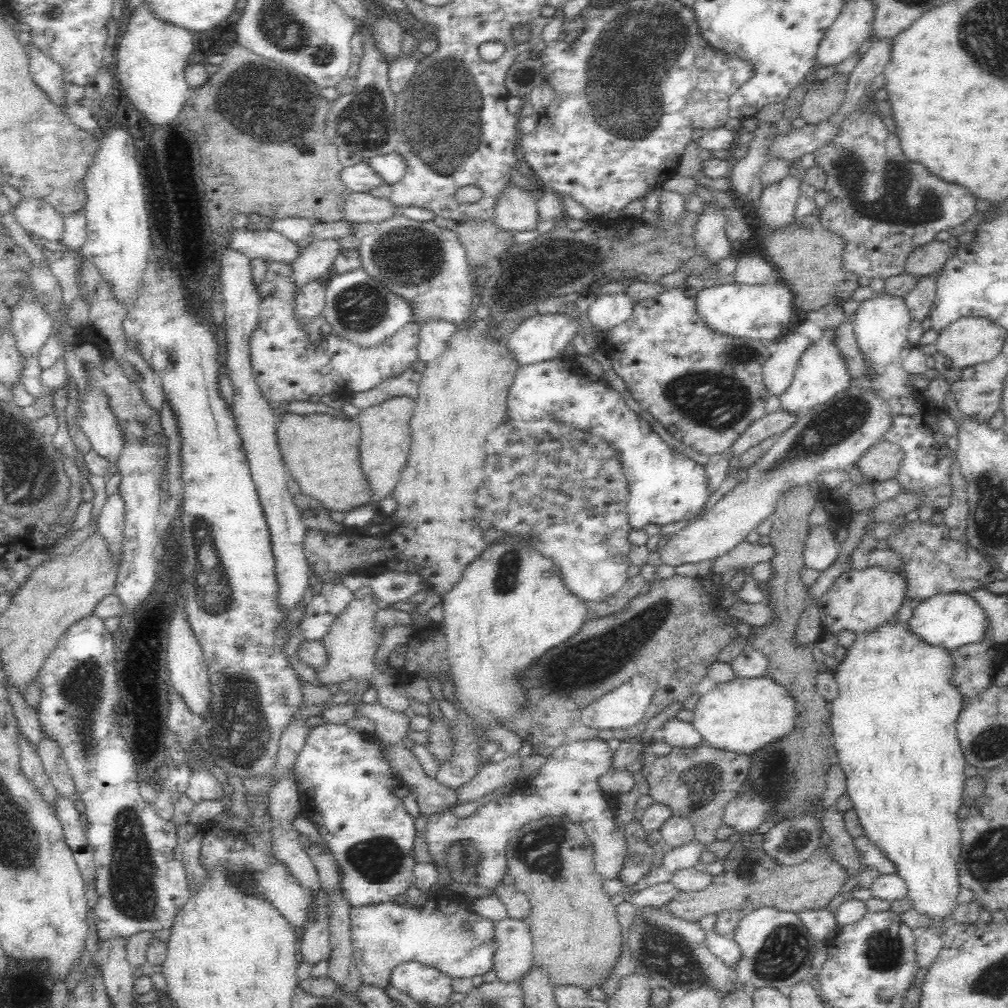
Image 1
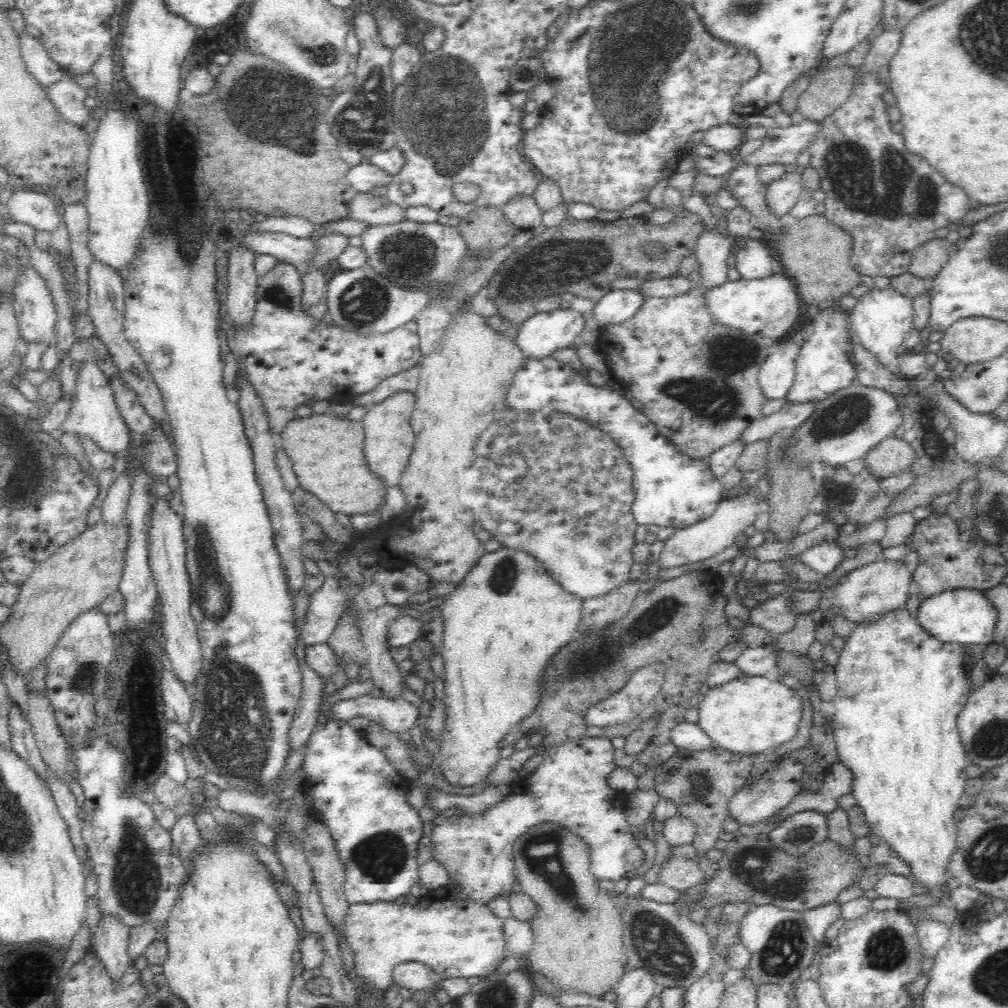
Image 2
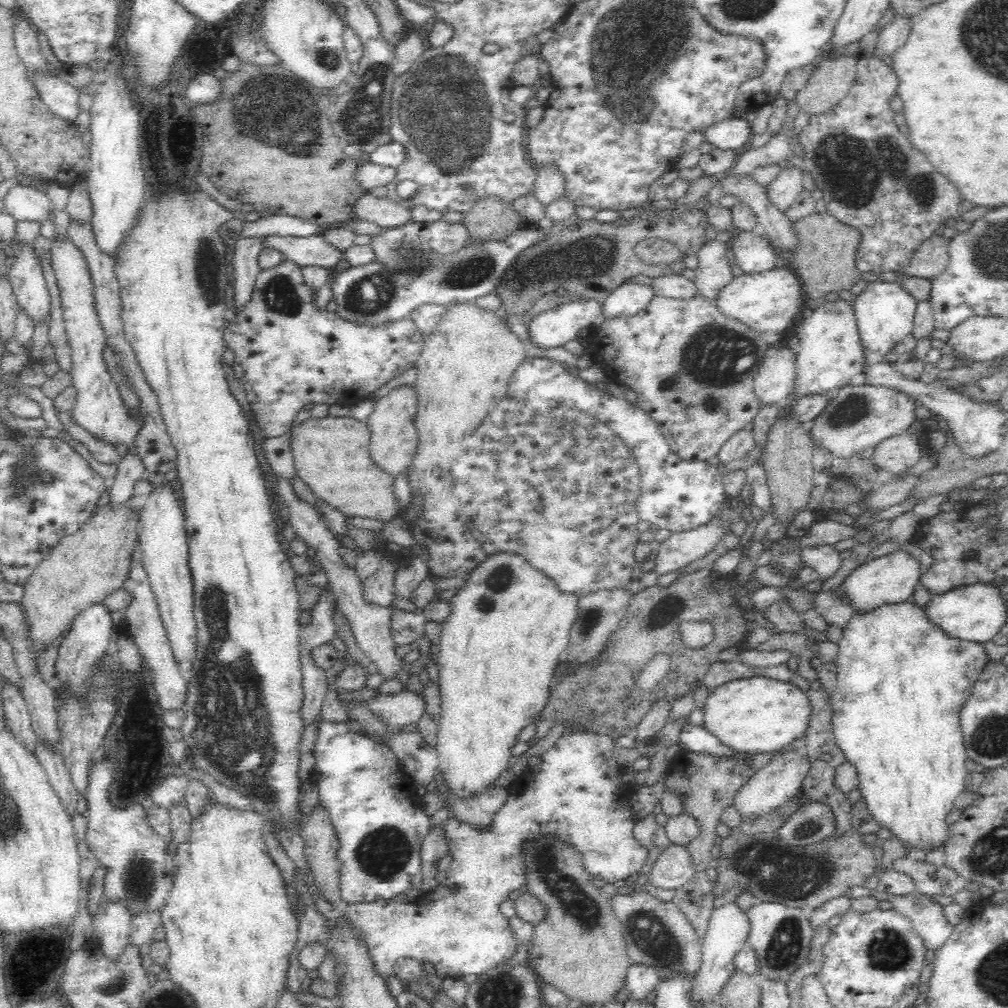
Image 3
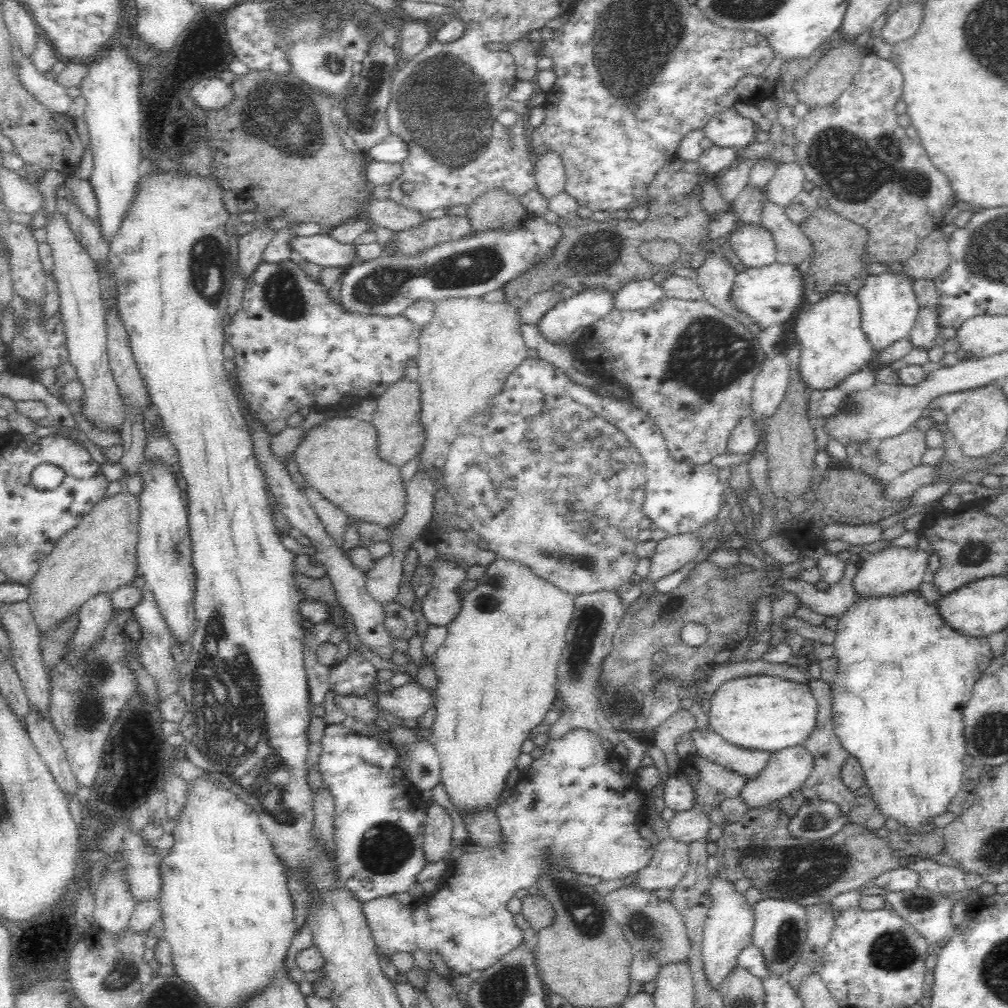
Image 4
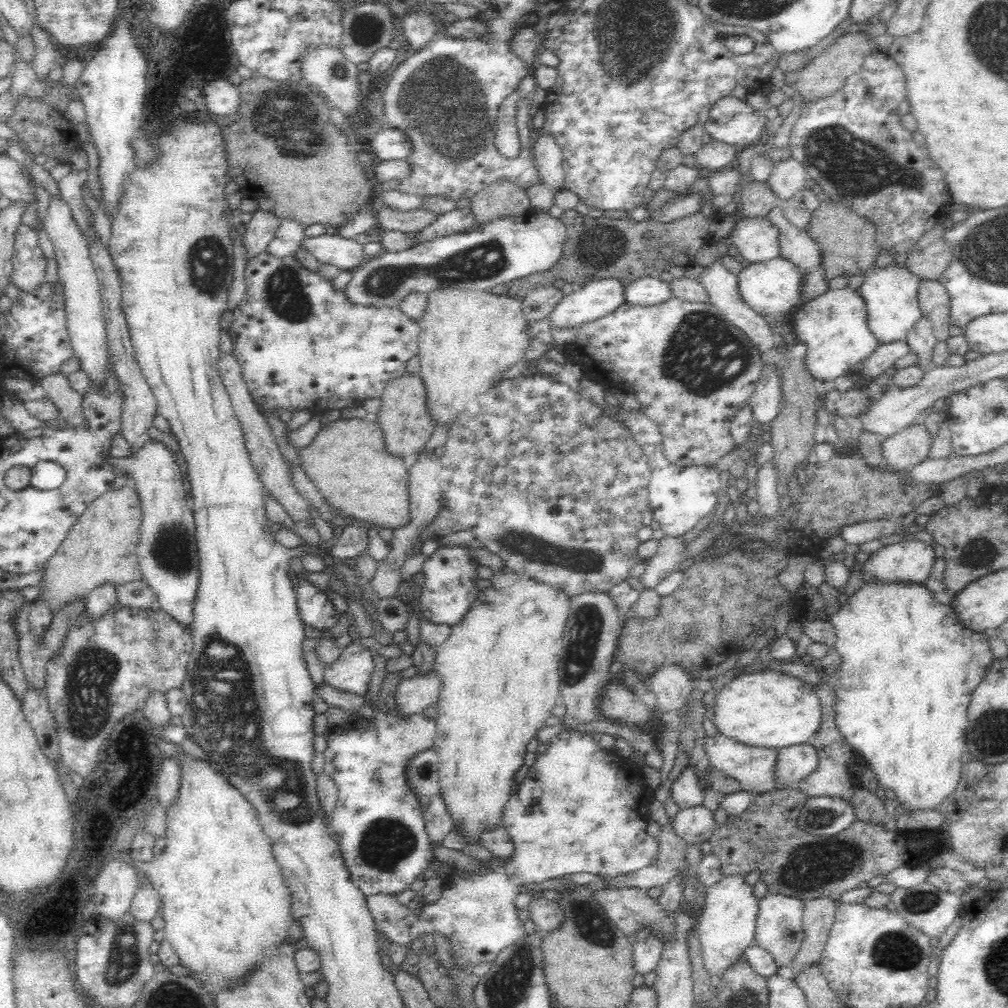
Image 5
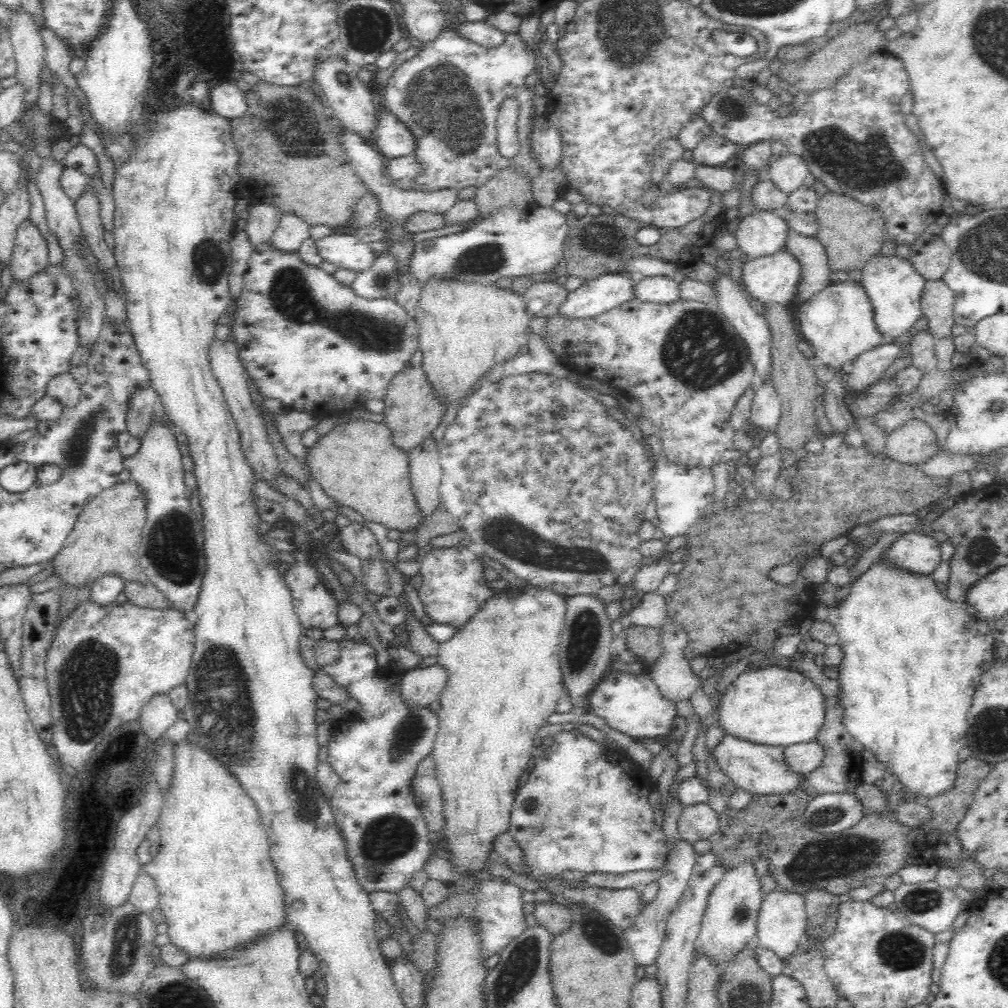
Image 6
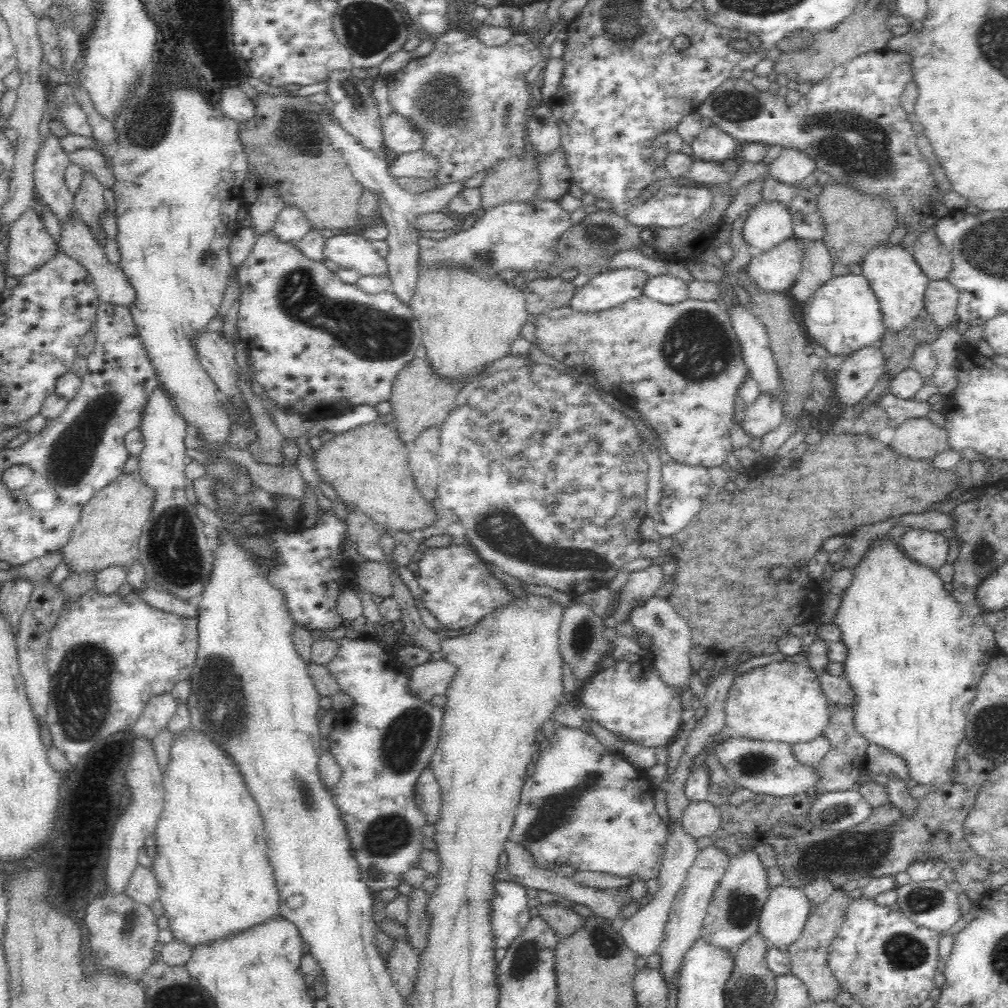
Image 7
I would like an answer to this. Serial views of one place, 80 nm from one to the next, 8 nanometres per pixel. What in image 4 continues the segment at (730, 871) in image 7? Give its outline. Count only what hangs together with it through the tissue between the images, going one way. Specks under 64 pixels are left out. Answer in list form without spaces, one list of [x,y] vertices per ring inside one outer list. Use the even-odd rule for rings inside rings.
[[[718,876],[710,883],[710,908],[707,908],[702,928],[702,959],[707,978],[713,986],[720,986],[732,968],[738,965],[740,952],[753,943],[754,907],[744,897],[745,892],[738,892],[732,881]]]

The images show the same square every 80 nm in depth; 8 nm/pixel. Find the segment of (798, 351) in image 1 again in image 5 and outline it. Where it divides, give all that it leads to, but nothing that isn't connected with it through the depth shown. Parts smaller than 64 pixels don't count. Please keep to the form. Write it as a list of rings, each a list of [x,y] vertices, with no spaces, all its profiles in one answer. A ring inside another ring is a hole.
[[[769,364],[765,367],[755,386],[755,391],[748,400],[753,410],[753,422],[758,427],[768,427],[778,416],[780,397],[780,383],[775,373],[775,366]]]

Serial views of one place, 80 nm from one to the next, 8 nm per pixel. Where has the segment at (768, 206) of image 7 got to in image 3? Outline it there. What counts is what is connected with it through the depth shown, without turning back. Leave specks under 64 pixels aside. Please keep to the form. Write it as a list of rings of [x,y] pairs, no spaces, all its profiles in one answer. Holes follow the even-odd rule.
[[[738,230],[728,243],[735,253],[734,263],[744,273],[763,271],[776,266],[774,248],[768,238],[751,230]]]

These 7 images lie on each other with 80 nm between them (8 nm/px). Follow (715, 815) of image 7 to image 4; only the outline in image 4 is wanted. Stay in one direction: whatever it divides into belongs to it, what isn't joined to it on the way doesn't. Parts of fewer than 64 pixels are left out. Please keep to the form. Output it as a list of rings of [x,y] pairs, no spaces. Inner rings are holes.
[[[696,807],[676,811],[668,823],[669,835],[686,844],[707,838],[712,827],[709,813]]]

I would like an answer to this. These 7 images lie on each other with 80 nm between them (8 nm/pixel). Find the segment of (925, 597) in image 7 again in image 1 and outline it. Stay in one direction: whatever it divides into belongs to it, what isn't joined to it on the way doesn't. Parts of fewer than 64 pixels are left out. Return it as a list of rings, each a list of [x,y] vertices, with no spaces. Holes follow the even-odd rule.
[[[896,614],[892,620],[886,621],[884,624],[879,624],[876,628],[867,630],[867,631],[858,631],[856,632],[856,636],[854,637],[854,642],[850,644],[849,648],[846,648],[846,656],[840,660],[837,669],[834,671],[835,679],[837,680],[838,685],[838,696],[831,700],[831,711],[830,711],[830,722],[832,728],[832,735],[833,735],[833,747],[836,751],[836,756],[838,757],[838,763],[842,770],[846,772],[848,775],[848,780],[846,790],[849,798],[852,801],[853,808],[856,809],[858,813],[858,817],[860,817],[860,823],[862,823],[862,827],[864,827],[864,835],[866,835],[870,841],[874,844],[878,845],[896,865],[898,865],[898,873],[902,878],[906,879],[906,883],[908,883],[908,900],[912,902],[912,908],[919,912],[920,914],[926,914],[926,916],[931,916],[932,922],[931,924],[940,925],[943,928],[946,928],[949,923],[951,922],[950,915],[952,914],[955,905],[953,904],[954,897],[956,896],[956,892],[958,892],[958,887],[960,886],[958,882],[958,867],[957,862],[959,861],[959,850],[961,845],[961,830],[959,827],[959,818],[956,816],[956,812],[958,812],[958,808],[962,805],[961,798],[964,792],[965,782],[966,782],[966,775],[964,775],[964,766],[966,766],[966,759],[960,746],[960,741],[958,740],[957,734],[957,718],[960,714],[960,711],[965,707],[964,700],[965,696],[960,689],[958,689],[958,685],[953,683],[954,674],[956,674],[956,657],[954,657],[954,653],[949,648],[944,648],[942,645],[939,644],[932,644],[924,637],[918,635],[916,631],[912,627],[910,627],[909,622],[896,622]]]

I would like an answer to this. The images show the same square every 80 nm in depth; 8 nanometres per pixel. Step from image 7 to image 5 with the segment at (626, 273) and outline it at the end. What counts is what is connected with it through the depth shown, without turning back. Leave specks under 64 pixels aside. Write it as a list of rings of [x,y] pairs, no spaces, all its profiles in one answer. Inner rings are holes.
[[[618,277],[591,280],[562,297],[549,315],[554,328],[570,328],[610,314],[626,301],[626,286]]]

